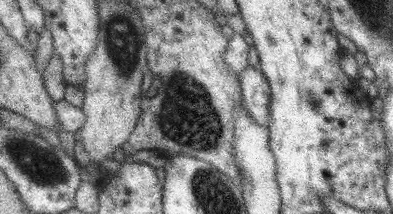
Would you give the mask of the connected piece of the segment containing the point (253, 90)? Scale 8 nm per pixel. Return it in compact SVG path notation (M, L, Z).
M249 65L241 72L240 84L245 108L258 124L268 127L272 119L270 116L271 88L264 73L258 66Z

